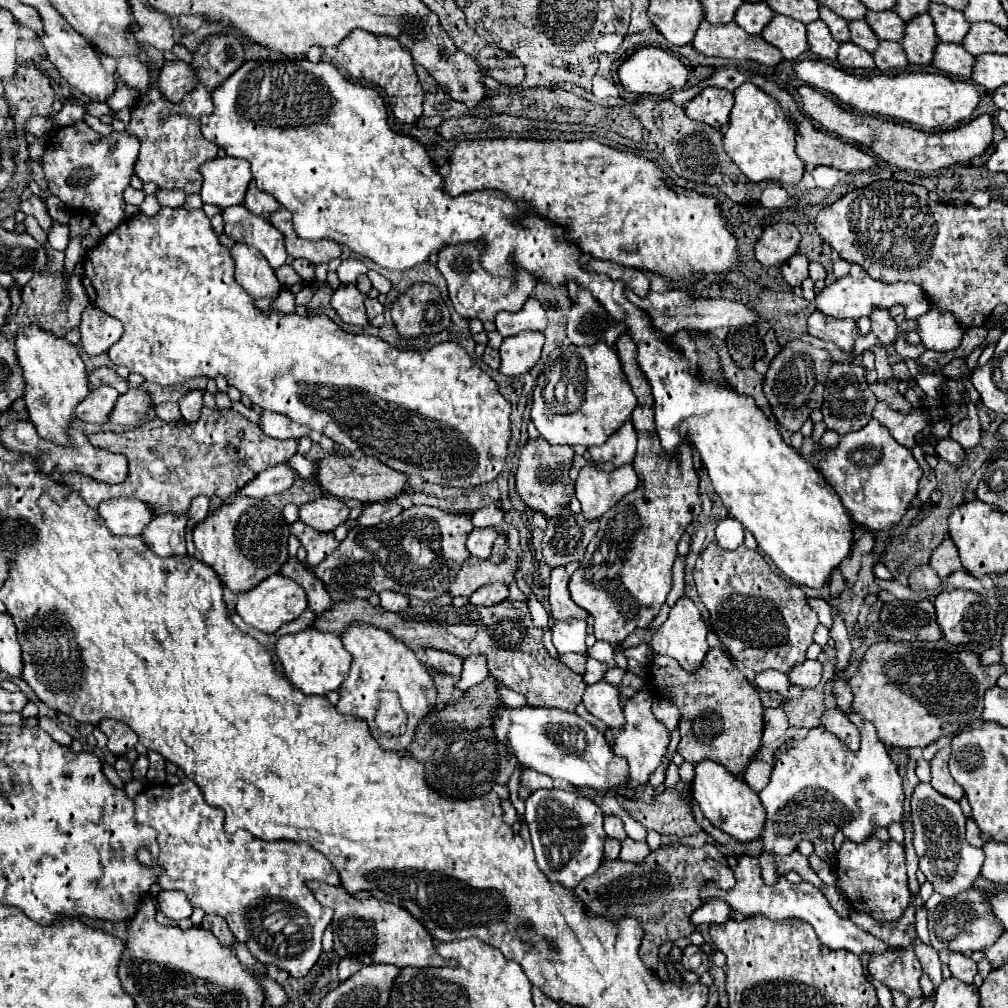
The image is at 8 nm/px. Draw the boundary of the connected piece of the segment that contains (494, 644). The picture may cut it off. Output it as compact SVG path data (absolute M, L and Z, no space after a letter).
M350 598L334 602L332 608L318 614L312 628L320 632L340 634L352 622L366 622L376 628L390 632L394 638L402 640L410 650L418 652L422 648L436 648L450 652L458 658L468 656L488 656L488 672L496 680L504 682L514 692L520 692L532 706L554 706L560 710L574 712L582 702L584 680L580 674L572 672L558 658L552 658L542 644L542 630L534 626L526 602L504 600L490 608L486 606L410 606L404 612L388 612L380 606L372 606L368 600Z

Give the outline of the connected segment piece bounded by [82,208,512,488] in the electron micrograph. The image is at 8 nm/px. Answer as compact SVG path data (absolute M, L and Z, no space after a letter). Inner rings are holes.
M162 208L156 216L148 218L144 214L134 216L130 220L124 220L116 232L110 232L92 252L84 258L84 276L82 284L90 296L90 302L104 310L106 314L118 318L124 324L122 338L108 350L110 360L116 366L126 366L130 372L142 374L146 382L170 386L170 384L182 384L196 376L216 378L222 374L230 386L236 386L242 394L246 394L252 404L274 410L280 414L286 414L290 420L298 424L306 424L312 432L324 434L336 444L344 446L348 454L362 452L366 456L376 456L384 464L388 464L394 470L404 472L406 476L422 476L430 484L440 484L448 488L474 488L480 484L492 482L504 468L504 460L508 456L508 442L510 442L510 412L512 404L498 392L498 384L482 372L472 358L466 354L466 350L456 342L440 342L430 350L398 350L390 346L388 342L366 336L366 334L348 334L338 324L334 324L326 314L316 316L298 316L298 314L278 314L278 312L260 312L254 308L252 296L244 292L244 288L234 278L234 258L226 246L220 244L218 234L210 226L210 218L204 214L204 210L184 210L184 208Z

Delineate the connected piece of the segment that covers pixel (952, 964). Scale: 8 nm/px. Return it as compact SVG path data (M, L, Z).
M950 952L948 968L950 968L952 976L962 980L964 984L972 984L974 976L976 976L976 962L970 956L960 954L960 952Z

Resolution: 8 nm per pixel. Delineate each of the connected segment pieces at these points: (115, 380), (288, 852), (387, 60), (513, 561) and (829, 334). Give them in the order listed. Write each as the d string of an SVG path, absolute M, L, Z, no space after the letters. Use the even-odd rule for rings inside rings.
M106 366L94 368L94 370L88 374L88 382L90 382L90 384L88 384L90 390L94 390L94 388L98 388L98 386L102 386L102 384L108 384L108 386L116 388L120 394L128 392L128 382L126 382L126 378L120 378L120 376L116 374L116 370L106 368Z
M182 780L174 786L148 786L148 790L142 790L134 798L134 818L140 824L148 824L158 832L158 862L162 866L162 874L158 876L156 884L160 888L182 890L186 892L194 908L202 908L204 912L226 918L234 938L238 942L244 942L250 954L262 964L272 964L280 970L286 970L294 978L308 974L308 970L320 958L322 934L332 920L332 908L322 906L312 896L312 892L306 888L306 881L318 880L331 886L340 885L336 870L320 852L316 852L306 842L266 842L252 836L248 830L236 830L234 834L226 834L222 826L224 812L216 806L210 806L192 780Z
M352 30L340 44L336 54L336 64L348 72L352 80L364 80L382 88L388 96L392 112L400 124L412 124L422 116L424 90L418 82L414 62L408 50L404 50L396 40L388 36L374 36L364 30Z
M498 532L492 556L488 560L478 560L476 556L470 556L460 568L454 584L450 586L450 594L470 596L476 588L486 586L490 582L512 584L518 568L520 568L518 552L510 548L508 536L504 532Z
M816 310L808 318L808 332L820 340L834 342L840 350L850 352L856 338L856 322L854 320L834 320L832 316L824 316Z

